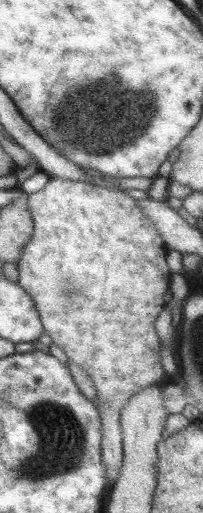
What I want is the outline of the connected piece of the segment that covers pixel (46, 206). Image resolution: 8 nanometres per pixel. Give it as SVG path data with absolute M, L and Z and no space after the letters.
M51 178L43 189L29 194L27 202L34 231L17 263L17 283L33 299L52 343L80 366L96 387L95 405L100 411L103 431L102 462L108 485L114 485L124 464L124 438L118 418L121 408L134 393L166 375L155 320L167 305L163 295L170 289L172 273L165 260L168 249L153 222L139 208L139 201L117 187Z

